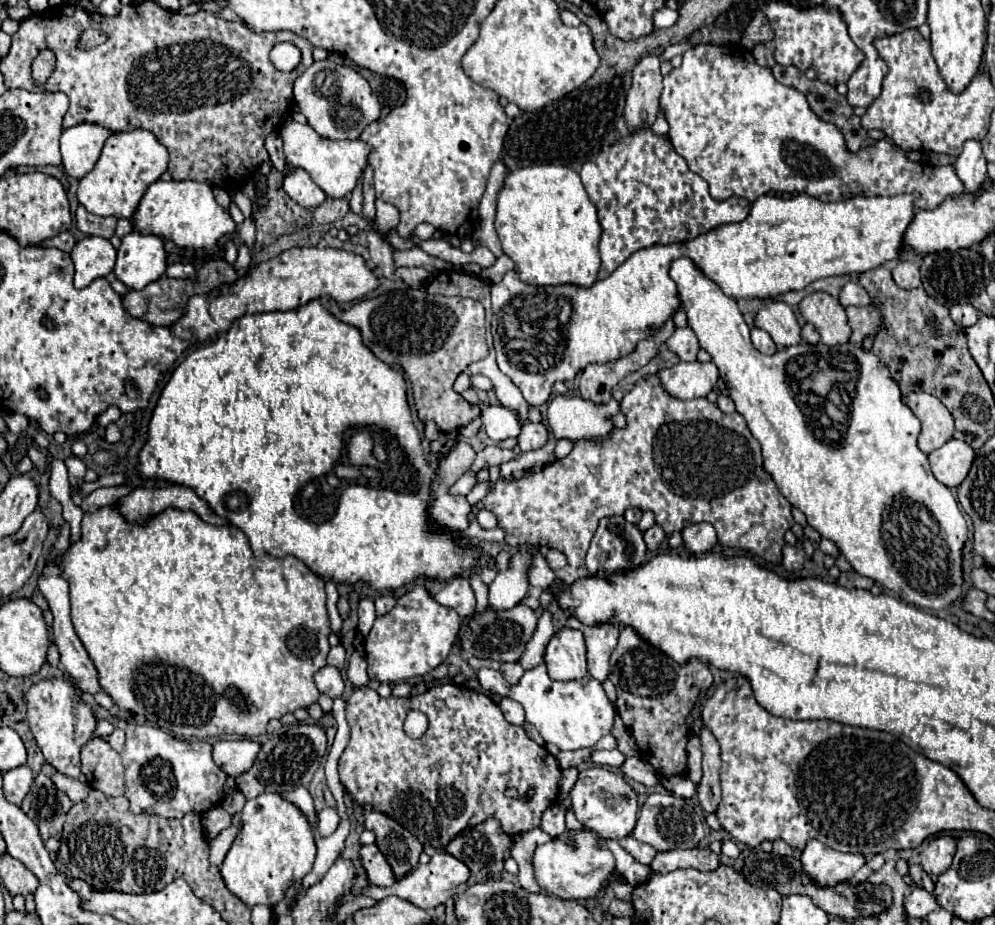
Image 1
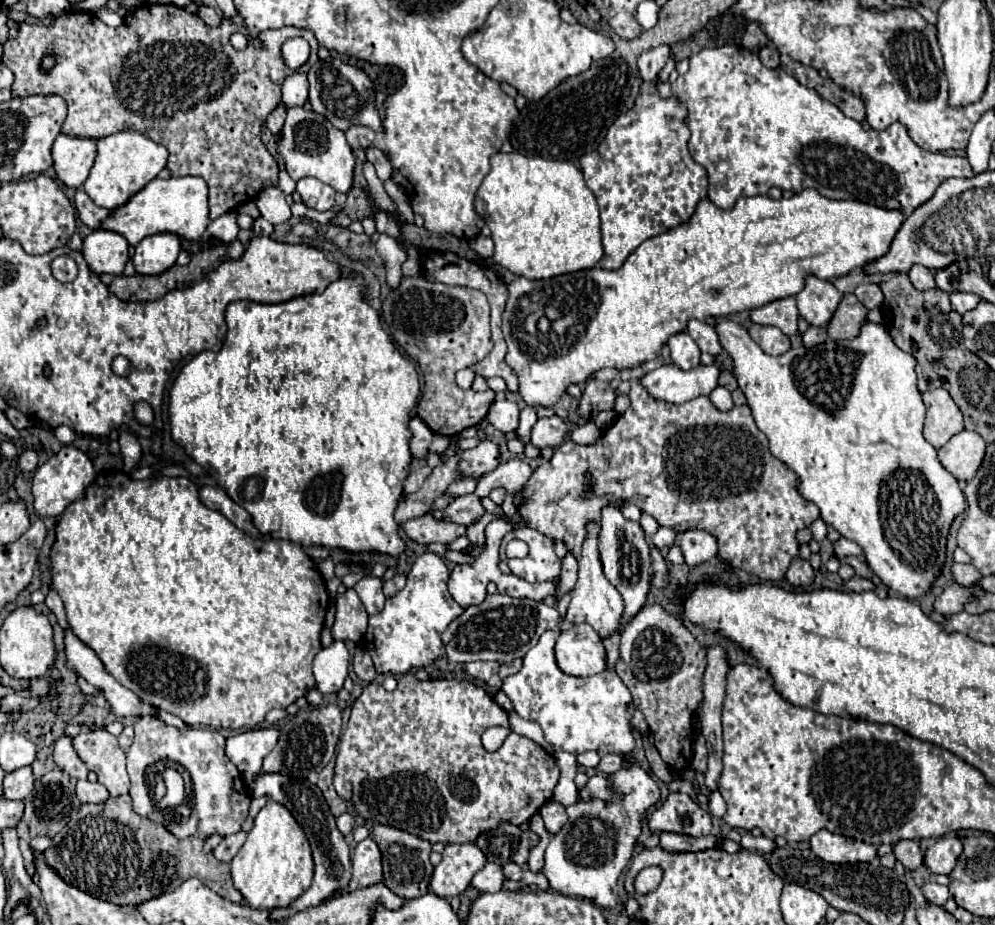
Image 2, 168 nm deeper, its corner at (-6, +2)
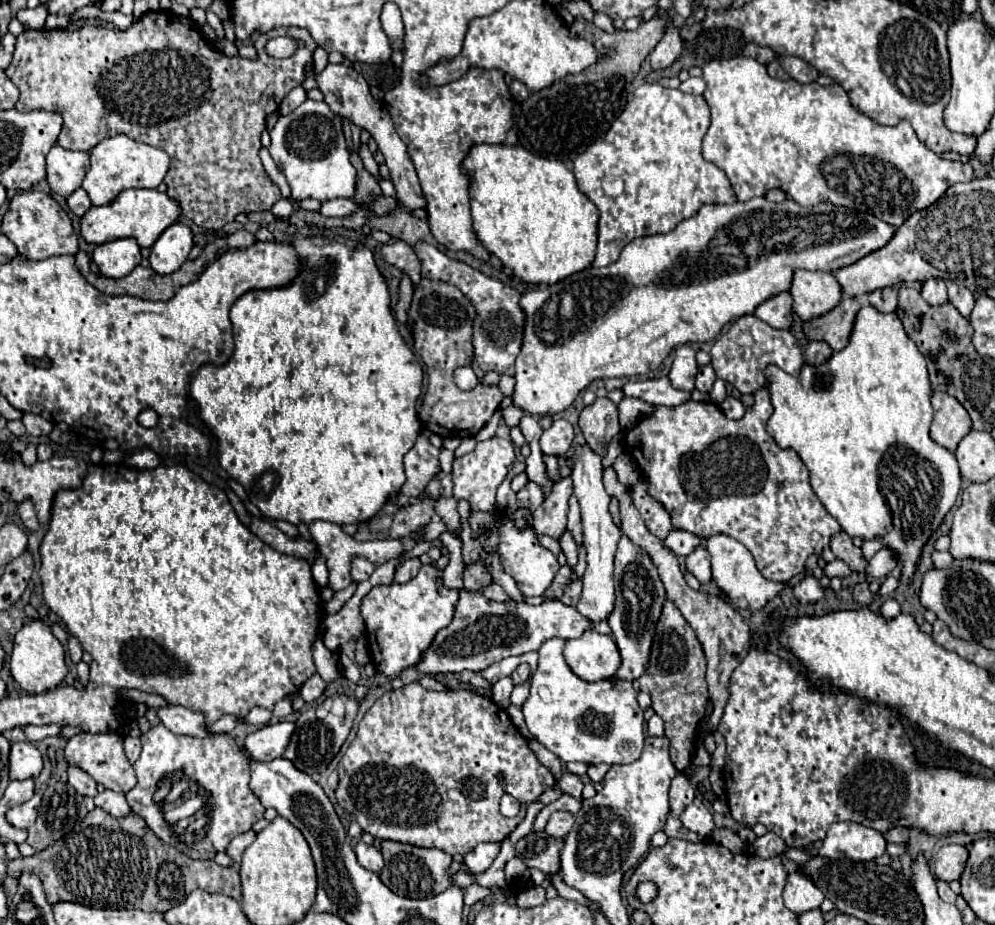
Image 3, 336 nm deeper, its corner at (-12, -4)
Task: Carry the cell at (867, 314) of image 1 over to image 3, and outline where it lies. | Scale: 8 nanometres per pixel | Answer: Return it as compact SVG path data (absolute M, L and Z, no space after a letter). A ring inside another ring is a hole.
M844 296L836 308L832 308L828 314L822 314L820 318L812 318L810 322L802 324L802 330L808 340L822 340L830 344L834 352L840 352L848 344L848 336L852 332L854 316L860 310L860 304Z

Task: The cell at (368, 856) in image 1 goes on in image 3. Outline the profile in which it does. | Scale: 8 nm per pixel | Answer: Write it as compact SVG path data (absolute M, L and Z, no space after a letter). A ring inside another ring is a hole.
M358 842L358 844L354 846L354 852L356 852L358 862L360 862L364 868L368 868L368 870L372 870L372 872L380 872L380 870L382 870L382 866L384 866L384 862L382 862L382 852L376 850L374 846L368 846L368 844L364 844L364 842Z

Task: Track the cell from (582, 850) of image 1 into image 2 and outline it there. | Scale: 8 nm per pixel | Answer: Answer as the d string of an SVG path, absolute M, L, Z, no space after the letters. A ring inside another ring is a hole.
M624 762L624 768L612 774L614 788L624 794L620 804L606 804L602 800L576 802L566 808L568 822L558 834L552 836L546 848L546 864L542 874L548 878L550 888L566 894L588 898L602 908L614 908L618 898L618 878L632 858L632 850L642 832L642 818L660 800L656 782L638 764Z

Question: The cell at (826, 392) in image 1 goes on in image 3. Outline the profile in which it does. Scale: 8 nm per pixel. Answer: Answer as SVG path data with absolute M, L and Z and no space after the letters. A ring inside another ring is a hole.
M872 304L862 306L856 312L856 320L854 320L854 326L852 326L852 332L850 332L850 340L848 340L844 350L832 354L832 358L828 362L820 364L820 366L804 364L798 376L790 376L790 374L786 374L784 370L780 370L776 366L768 366L766 368L766 378L768 378L768 392L770 392L770 398L772 398L772 406L774 406L774 414L768 420L768 434L776 440L778 446L794 448L798 452L798 456L802 458L802 462L806 464L806 468L810 472L810 486L812 486L814 494L824 504L824 508L838 520L842 530L852 538L862 536L864 540L880 536L884 540L884 546L892 548L896 552L898 560L902 562L902 576L910 580L914 570L916 570L916 562L918 562L920 552L922 552L922 544L926 544L926 540L940 526L942 518L954 506L954 502L958 498L958 492L960 492L960 468L958 468L958 462L956 462L954 454L948 452L944 446L936 444L928 434L928 428L930 428L930 422L932 422L932 406L930 406L932 390L930 390L926 360L920 354L920 350L916 350L916 344L912 342L912 338L908 338L908 334L904 332L900 316L896 312L882 314Z

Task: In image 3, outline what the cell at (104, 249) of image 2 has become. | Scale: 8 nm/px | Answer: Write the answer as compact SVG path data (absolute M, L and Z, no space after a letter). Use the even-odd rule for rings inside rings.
M120 238L100 244L96 246L92 258L100 268L100 274L108 278L128 276L142 260L140 246L134 238Z

